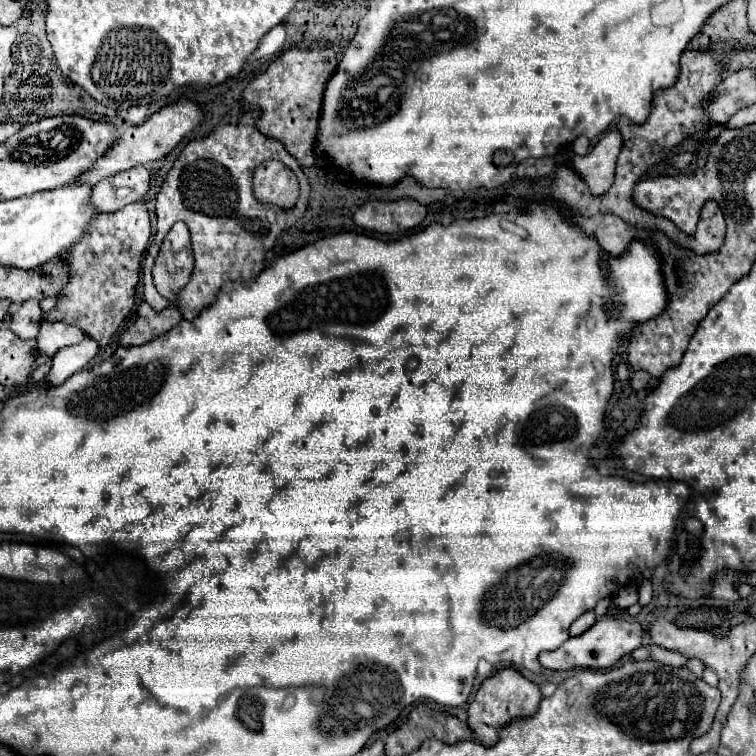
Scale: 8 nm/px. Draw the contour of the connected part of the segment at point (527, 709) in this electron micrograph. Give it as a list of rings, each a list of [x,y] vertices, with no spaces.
[[[503,668],[503,670],[495,672],[491,678],[487,678],[481,684],[481,688],[477,690],[475,700],[469,704],[469,710],[467,710],[467,724],[483,746],[493,746],[499,738],[499,730],[515,718],[533,716],[539,708],[541,698],[543,696],[541,696],[537,684],[529,682],[521,672],[517,672],[513,668]]]

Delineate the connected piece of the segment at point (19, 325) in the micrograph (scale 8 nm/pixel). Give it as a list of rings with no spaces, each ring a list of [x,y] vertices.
[[[27,300],[23,306],[11,316],[9,328],[23,340],[37,338],[39,328],[43,322],[43,310],[39,306],[39,300]]]

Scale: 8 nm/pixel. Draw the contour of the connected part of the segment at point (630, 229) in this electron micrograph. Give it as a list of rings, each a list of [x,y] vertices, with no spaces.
[[[607,214],[601,222],[601,226],[595,230],[595,238],[599,240],[601,248],[609,254],[621,254],[627,244],[633,240],[633,234],[637,232],[635,226],[629,222],[623,222],[619,216]]]

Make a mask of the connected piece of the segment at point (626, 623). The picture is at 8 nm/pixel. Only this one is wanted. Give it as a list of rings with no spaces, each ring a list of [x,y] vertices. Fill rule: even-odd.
[[[603,618],[595,622],[587,632],[581,636],[565,640],[557,650],[543,652],[539,656],[541,664],[551,670],[571,670],[571,668],[589,668],[589,670],[601,670],[615,666],[623,656],[631,654],[635,648],[643,642],[643,628],[637,620],[617,620],[617,618]]]

